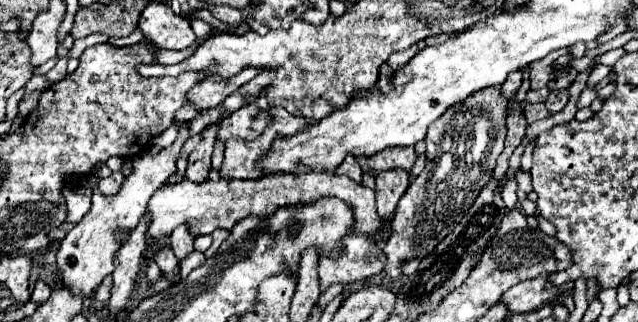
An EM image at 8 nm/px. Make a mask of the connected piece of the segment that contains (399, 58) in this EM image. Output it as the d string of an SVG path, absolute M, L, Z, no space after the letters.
M415 44L415 46L411 46L407 48L405 51L395 52L395 54L391 54L391 58L387 60L387 64L391 66L393 70L401 70L411 58L413 58L413 54L415 52L419 52L419 46Z

